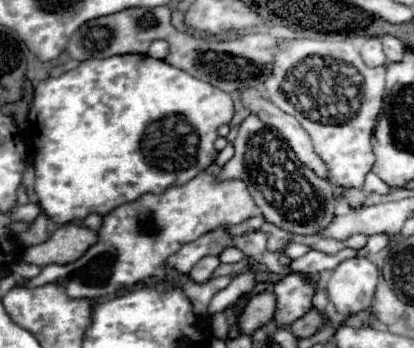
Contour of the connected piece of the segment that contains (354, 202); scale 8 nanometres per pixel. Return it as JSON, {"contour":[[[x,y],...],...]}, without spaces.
{"contour":[[[348,188],[348,192],[346,192],[346,202],[348,202],[352,208],[364,206],[364,200],[366,200],[366,192],[364,192],[362,188]]]}

